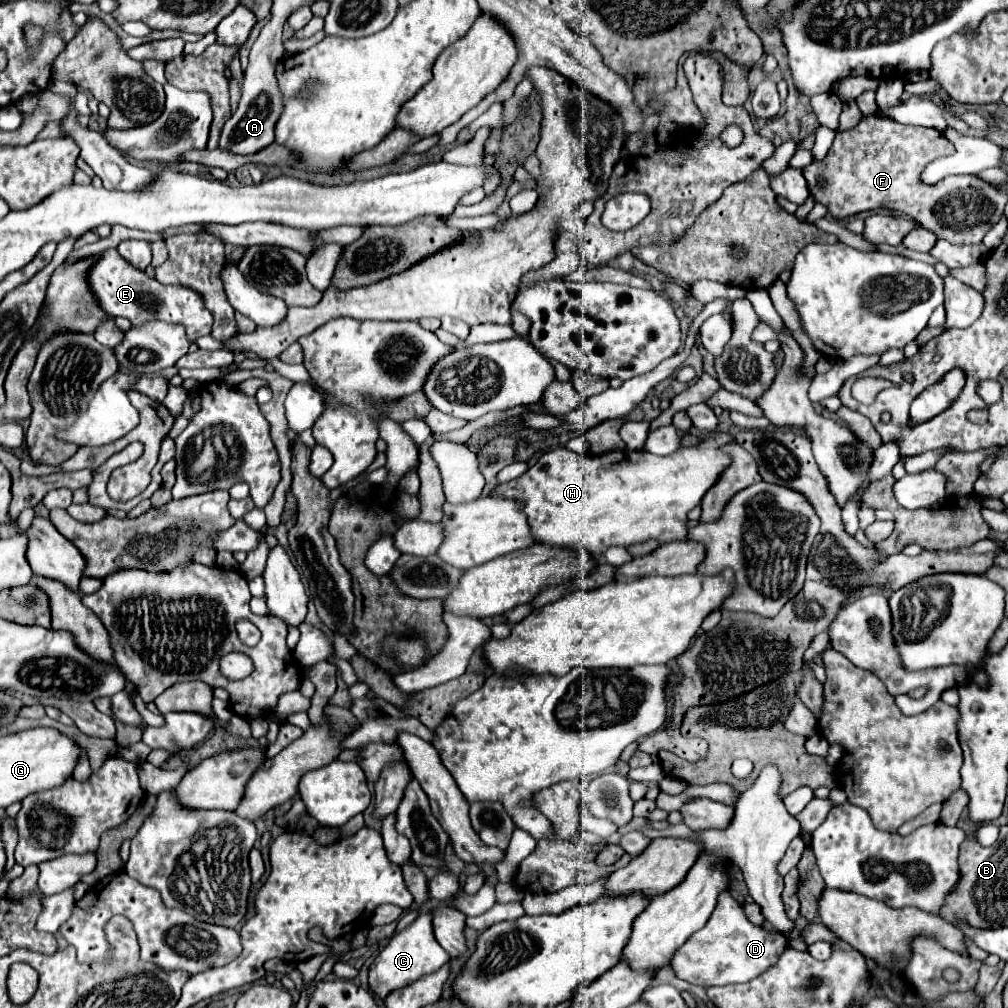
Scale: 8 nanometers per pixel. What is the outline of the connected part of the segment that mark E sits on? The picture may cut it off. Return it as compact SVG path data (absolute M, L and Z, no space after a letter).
M109 249L89 267L87 271L87 285L93 297L97 299L99 307L111 315L111 317L127 317L133 325L145 323L149 319L161 319L169 323L181 323L187 329L187 337L193 341L201 335L211 333L213 317L205 309L201 295L195 291L189 291L185 287L173 287L173 285L161 285L157 279L147 277L143 271L133 269L131 263L125 263L117 249Z

